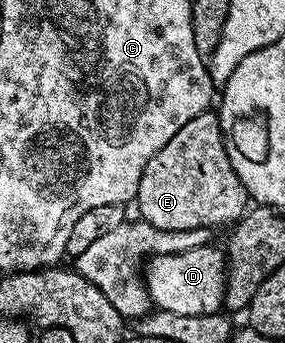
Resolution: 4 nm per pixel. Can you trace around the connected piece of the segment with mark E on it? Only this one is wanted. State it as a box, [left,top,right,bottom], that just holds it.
[134,110,250,231]

